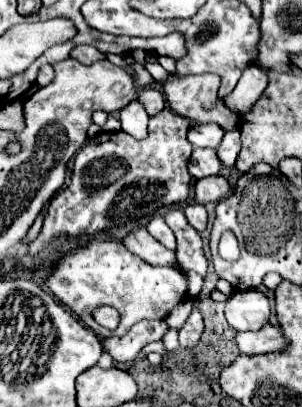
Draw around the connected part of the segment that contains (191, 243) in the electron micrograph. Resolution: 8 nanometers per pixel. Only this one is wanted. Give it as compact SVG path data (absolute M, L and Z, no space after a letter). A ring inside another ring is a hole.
M170 210L164 220L170 226L170 230L174 232L176 242L178 242L176 244L178 266L182 270L194 270L204 278L208 262L204 256L200 234L196 230L192 230L192 226L188 226L188 220L184 218L182 210Z

